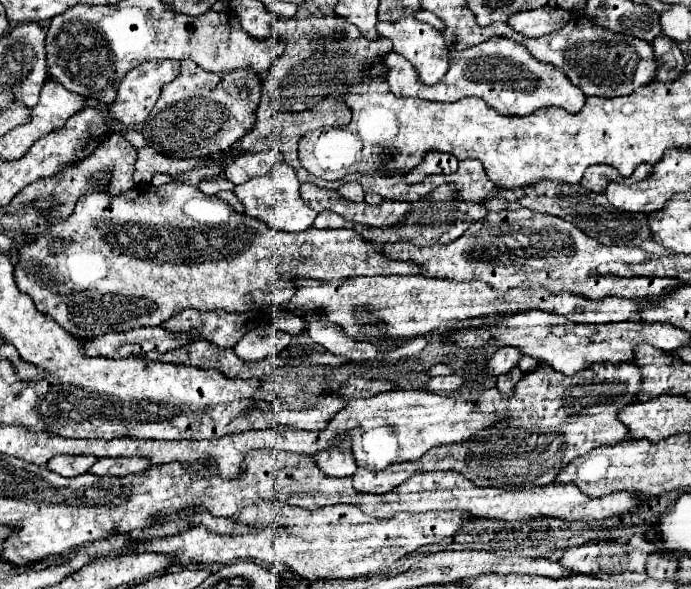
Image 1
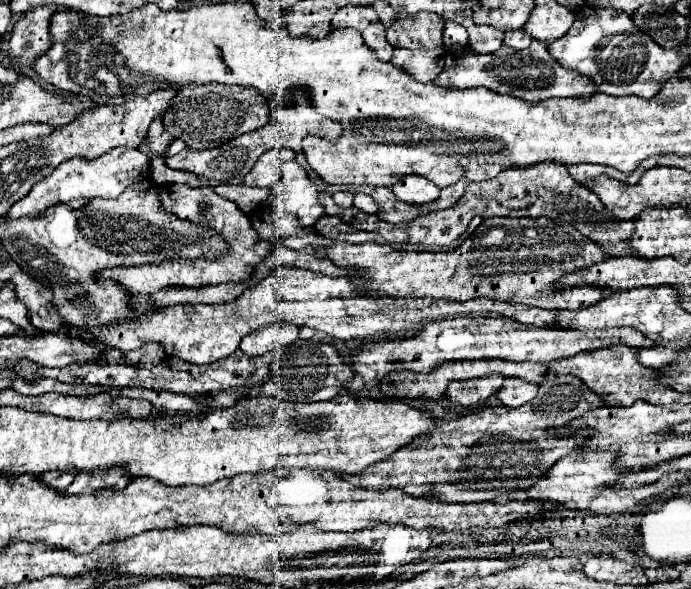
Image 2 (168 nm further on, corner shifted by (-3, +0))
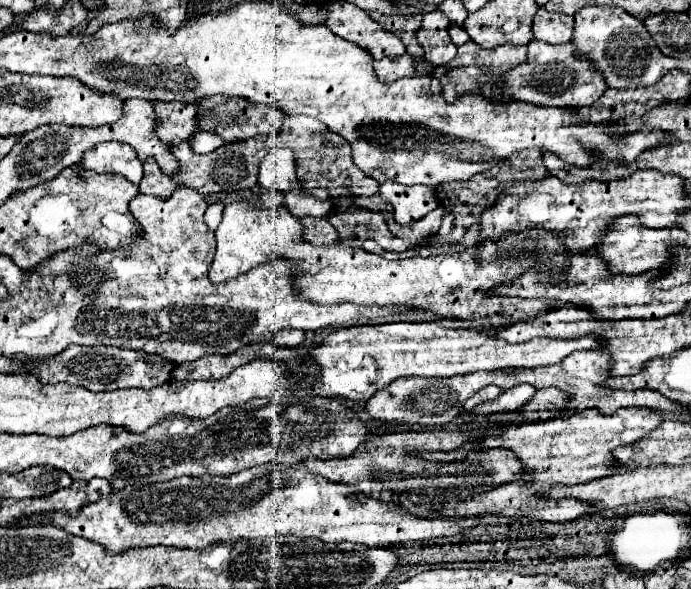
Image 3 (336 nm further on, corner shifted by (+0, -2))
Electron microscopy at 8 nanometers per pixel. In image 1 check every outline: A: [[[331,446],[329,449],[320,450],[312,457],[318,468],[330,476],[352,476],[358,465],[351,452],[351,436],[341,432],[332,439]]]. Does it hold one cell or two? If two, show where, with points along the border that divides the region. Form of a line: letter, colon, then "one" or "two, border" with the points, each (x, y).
A: one

